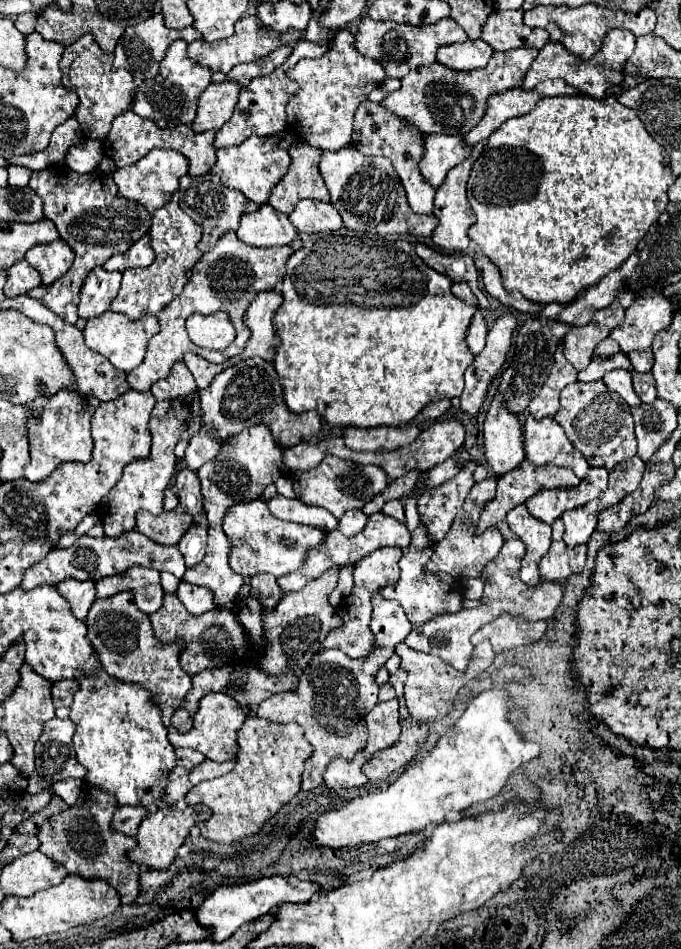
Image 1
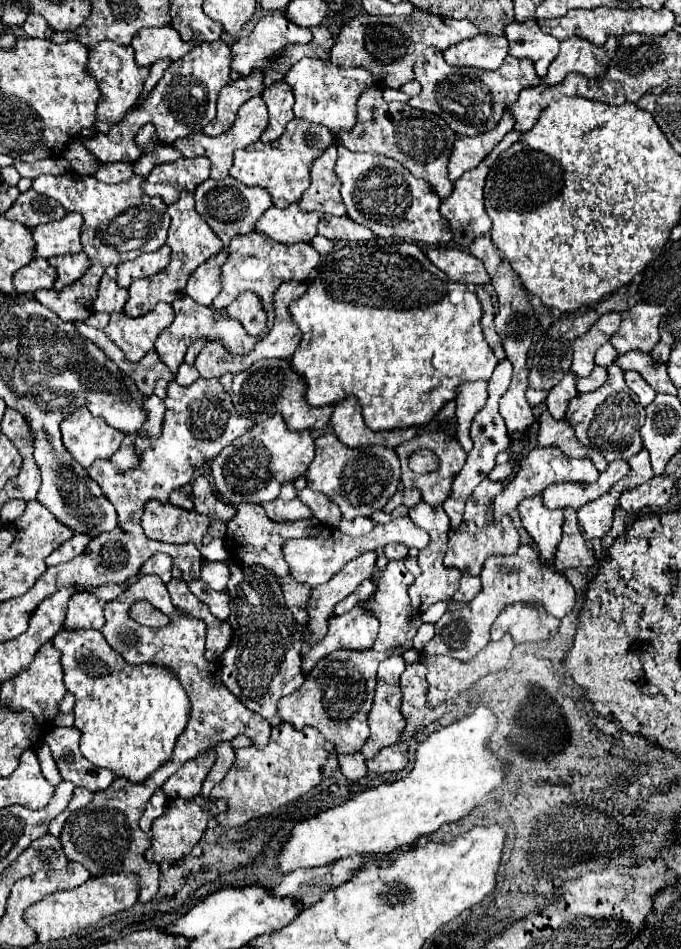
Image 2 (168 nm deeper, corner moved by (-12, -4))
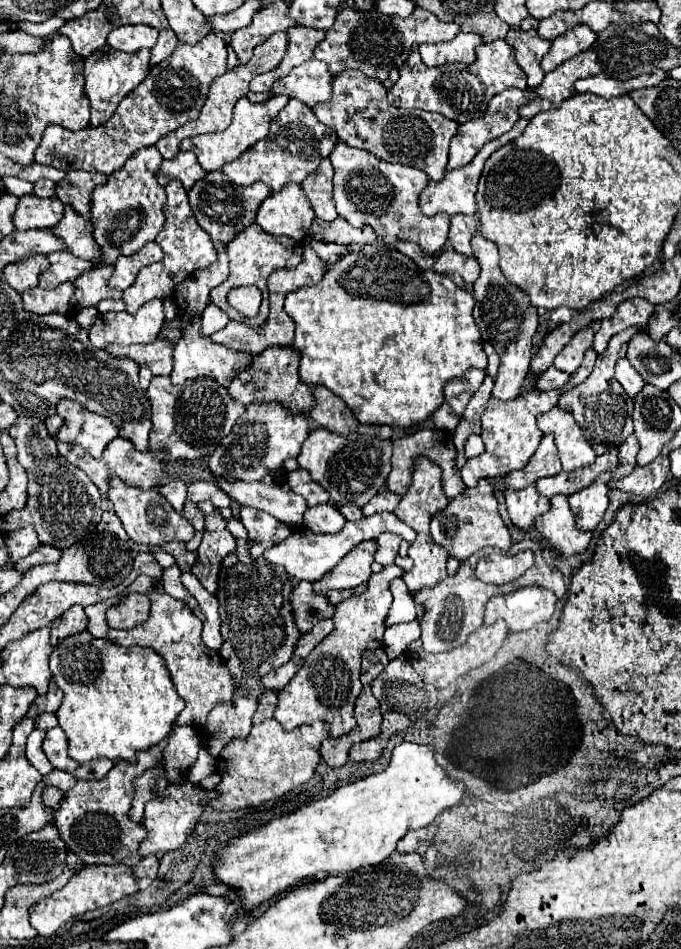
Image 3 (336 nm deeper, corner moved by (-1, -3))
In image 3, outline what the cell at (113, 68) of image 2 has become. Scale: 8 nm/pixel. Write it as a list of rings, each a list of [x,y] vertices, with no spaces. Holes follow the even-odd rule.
[[[103,46],[95,50],[89,58],[85,58],[85,94],[91,102],[91,126],[105,124],[117,104],[147,76],[149,72],[149,50],[139,50],[135,54],[117,52],[111,46]]]

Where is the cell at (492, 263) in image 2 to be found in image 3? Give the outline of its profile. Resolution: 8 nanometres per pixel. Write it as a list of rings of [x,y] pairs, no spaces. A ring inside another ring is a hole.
[[[455,216],[451,220],[451,232],[449,232],[449,242],[453,248],[465,256],[473,256],[471,252],[471,238],[477,232],[477,222],[475,216]]]

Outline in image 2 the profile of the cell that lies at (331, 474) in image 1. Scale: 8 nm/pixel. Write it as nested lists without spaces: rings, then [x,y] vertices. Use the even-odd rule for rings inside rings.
[[[324,433],[316,439],[316,455],[308,465],[306,475],[308,487],[328,495],[340,507],[342,517],[370,517],[396,493],[400,483],[400,461],[390,447],[346,447],[334,433]]]

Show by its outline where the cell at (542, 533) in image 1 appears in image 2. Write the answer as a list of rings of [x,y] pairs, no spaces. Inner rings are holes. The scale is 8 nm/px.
[[[532,495],[518,505],[518,513],[524,529],[530,533],[530,537],[536,541],[540,549],[540,559],[548,563],[554,555],[556,543],[560,543],[564,521],[562,511],[544,507],[542,495]]]

